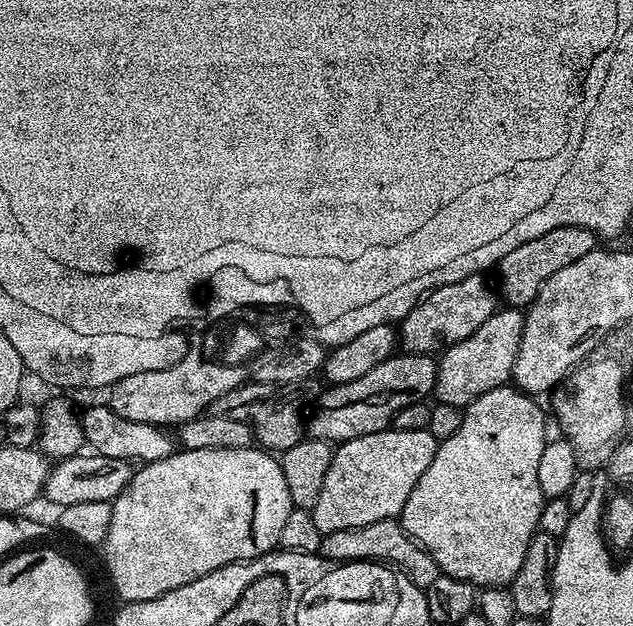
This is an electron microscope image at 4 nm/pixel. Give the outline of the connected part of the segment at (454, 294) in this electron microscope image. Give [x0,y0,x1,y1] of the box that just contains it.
[399,274,498,357]

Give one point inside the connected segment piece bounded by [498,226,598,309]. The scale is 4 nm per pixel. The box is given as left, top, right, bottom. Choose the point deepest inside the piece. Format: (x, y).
(523, 272)

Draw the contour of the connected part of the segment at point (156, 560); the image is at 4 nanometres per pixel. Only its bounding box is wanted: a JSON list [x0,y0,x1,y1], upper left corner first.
[102,447,293,601]

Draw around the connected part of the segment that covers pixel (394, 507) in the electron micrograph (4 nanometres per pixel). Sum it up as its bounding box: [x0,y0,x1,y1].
[311,428,438,534]

